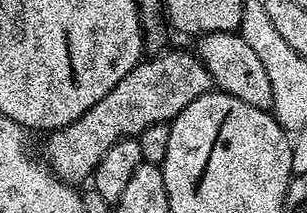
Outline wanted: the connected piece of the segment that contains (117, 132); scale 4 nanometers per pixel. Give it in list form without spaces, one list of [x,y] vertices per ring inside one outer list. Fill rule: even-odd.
[[[164,49],[151,59],[140,60],[125,77],[117,80],[107,95],[93,104],[93,108],[73,120],[73,124],[46,135],[45,161],[53,174],[72,184],[80,184],[86,178],[88,181],[94,175],[97,164],[101,164],[101,156],[105,156],[113,144],[126,138],[138,138],[145,128],[153,128],[153,124],[174,122],[178,114],[193,104],[193,100],[212,93],[209,68],[205,68],[198,53],[171,49]]]

